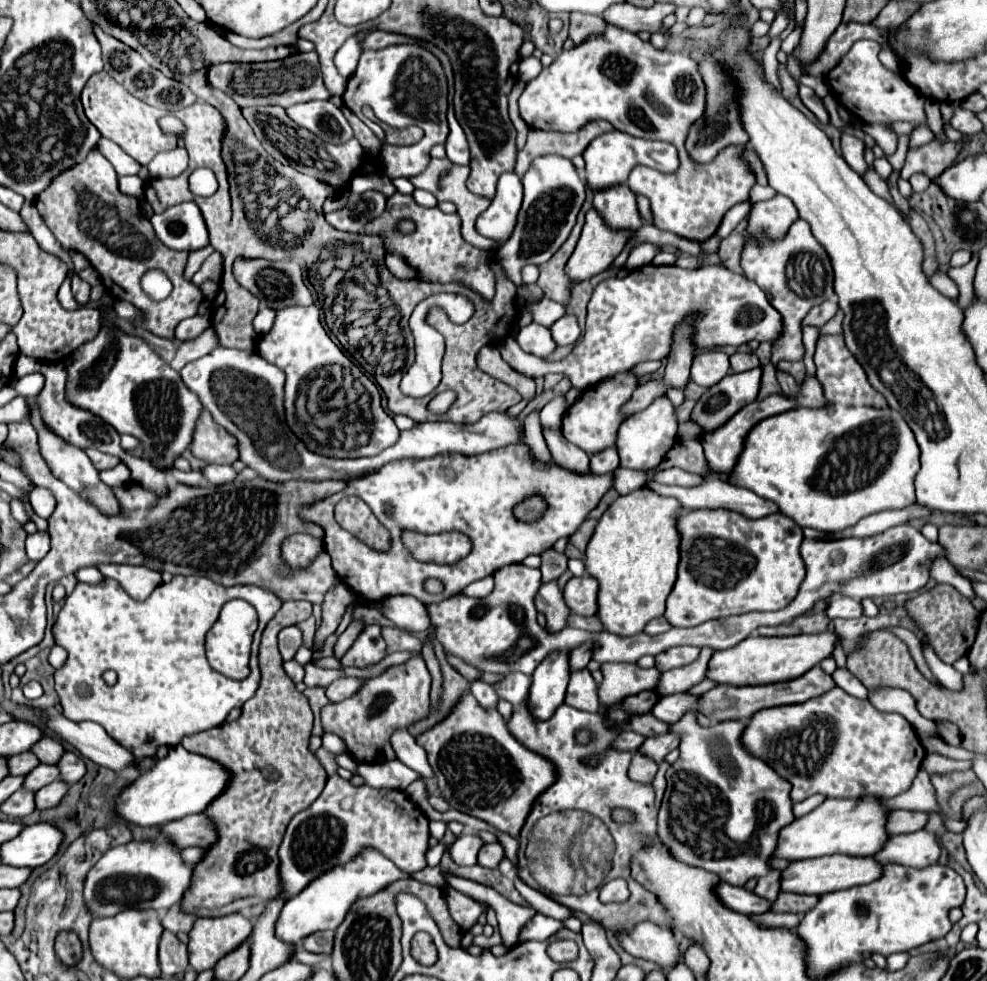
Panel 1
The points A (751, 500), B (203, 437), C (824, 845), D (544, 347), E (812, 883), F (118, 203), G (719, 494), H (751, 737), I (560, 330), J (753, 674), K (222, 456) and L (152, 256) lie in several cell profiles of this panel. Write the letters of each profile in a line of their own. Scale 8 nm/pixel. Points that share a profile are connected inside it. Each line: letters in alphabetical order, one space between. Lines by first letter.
A G
B K
C
D
E
F L
H
I
J

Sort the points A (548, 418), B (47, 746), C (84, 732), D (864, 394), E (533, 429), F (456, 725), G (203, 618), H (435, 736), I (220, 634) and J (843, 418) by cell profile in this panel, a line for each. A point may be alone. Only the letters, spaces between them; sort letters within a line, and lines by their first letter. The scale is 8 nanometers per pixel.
A
B
C
D
E
F H
G
I
J

